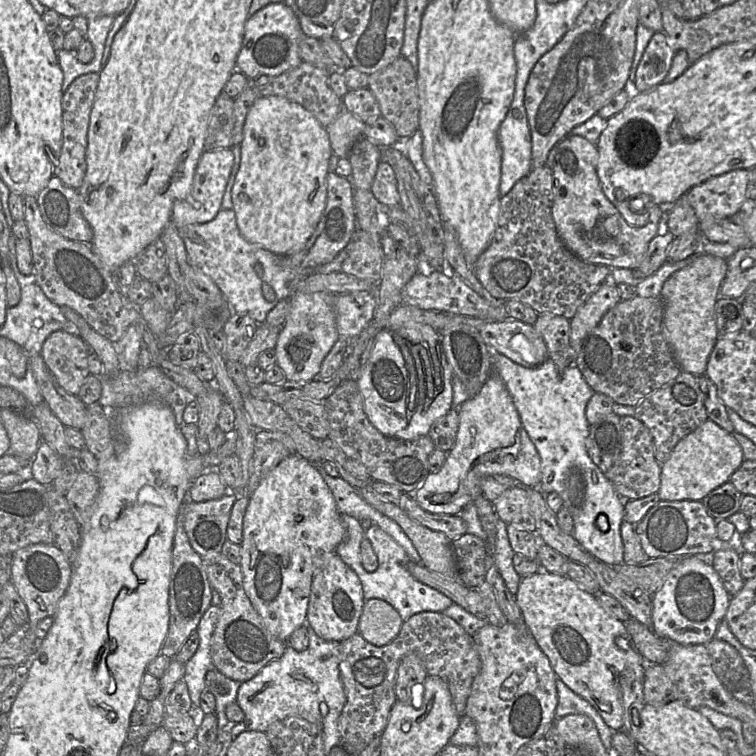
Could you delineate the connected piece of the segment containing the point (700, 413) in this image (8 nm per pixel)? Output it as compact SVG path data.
M681 371L675 379L647 395L635 407L634 417L650 430L654 442L654 456L660 464L668 460L674 447L682 438L708 419L698 377Z

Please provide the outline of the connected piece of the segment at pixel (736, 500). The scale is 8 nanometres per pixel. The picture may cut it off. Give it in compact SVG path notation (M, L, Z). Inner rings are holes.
M729 481L712 490L702 500L707 513L716 521L739 511L743 494Z

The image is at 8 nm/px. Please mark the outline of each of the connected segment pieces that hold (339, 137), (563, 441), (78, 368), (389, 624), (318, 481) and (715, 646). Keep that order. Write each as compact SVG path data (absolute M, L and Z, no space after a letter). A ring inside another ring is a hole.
M347 110L326 127L332 152L339 158L349 158L353 144L364 136L366 124Z
M493 352L493 372L503 380L521 423L540 455L539 490L544 495L556 492L562 498L563 507L573 519L572 535L587 552L610 566L624 563L620 526L624 520L625 500L588 454L586 439L590 425L586 419L586 407L595 392L579 368L575 364L560 368L550 359L537 367L525 367ZM599 514L607 517L609 528L605 532L596 526Z
M59 330L52 332L44 341L41 356L59 385L77 396L90 375L90 353L90 347L80 336Z
M373 598L364 602L358 633L367 642L382 647L398 636L402 624L403 620L392 605Z
M298 454L286 457L269 471L249 497L240 545L243 586L265 626L279 640L287 642L292 633L306 623L314 573L327 565L345 535L332 492L315 465Z
M717 638L711 639L705 647L713 671L727 690L735 692L750 689L749 671L736 648Z

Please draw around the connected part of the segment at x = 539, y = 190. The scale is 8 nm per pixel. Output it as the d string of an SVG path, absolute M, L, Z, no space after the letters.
M544 165L540 168L532 169L525 177L520 179L512 190L500 199L500 209L496 230L488 248L479 256L477 261L472 266L472 271L479 280L485 290L491 295L494 301L507 301L514 299L521 303L530 306L538 314L554 314L563 316L571 320L579 307L581 307L588 297L593 294L606 280L611 278L611 269L606 265L591 264L581 260L573 254L560 239L552 215L552 208L554 203L554 177L553 169Z

